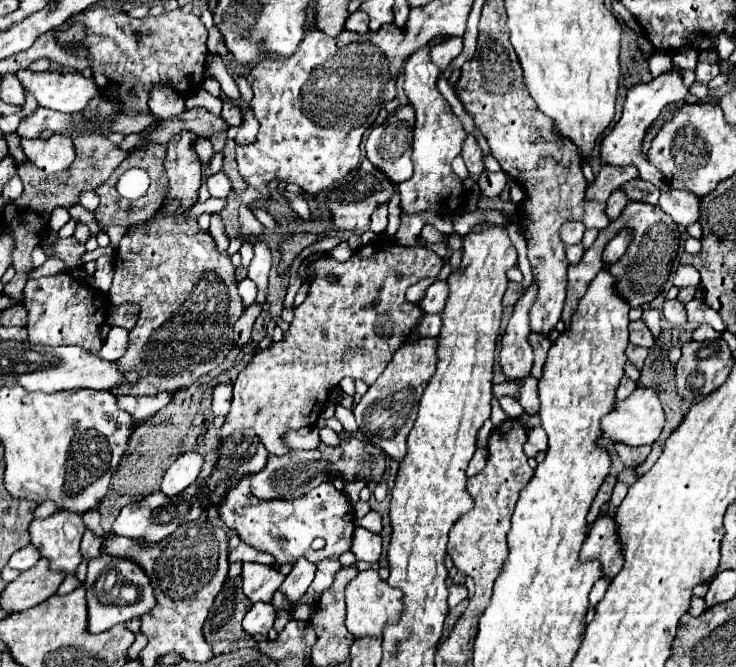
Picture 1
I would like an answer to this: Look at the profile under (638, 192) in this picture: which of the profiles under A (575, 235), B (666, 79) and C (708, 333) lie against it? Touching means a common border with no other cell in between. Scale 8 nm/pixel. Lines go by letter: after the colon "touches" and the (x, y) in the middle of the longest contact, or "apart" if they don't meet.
A: apart
B: touches (648, 182)
C: apart

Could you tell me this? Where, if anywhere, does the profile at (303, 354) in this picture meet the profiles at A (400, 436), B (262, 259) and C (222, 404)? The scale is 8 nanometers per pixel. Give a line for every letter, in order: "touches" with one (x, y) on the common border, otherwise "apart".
A: touches (387, 363)
B: apart
C: touches (231, 400)

